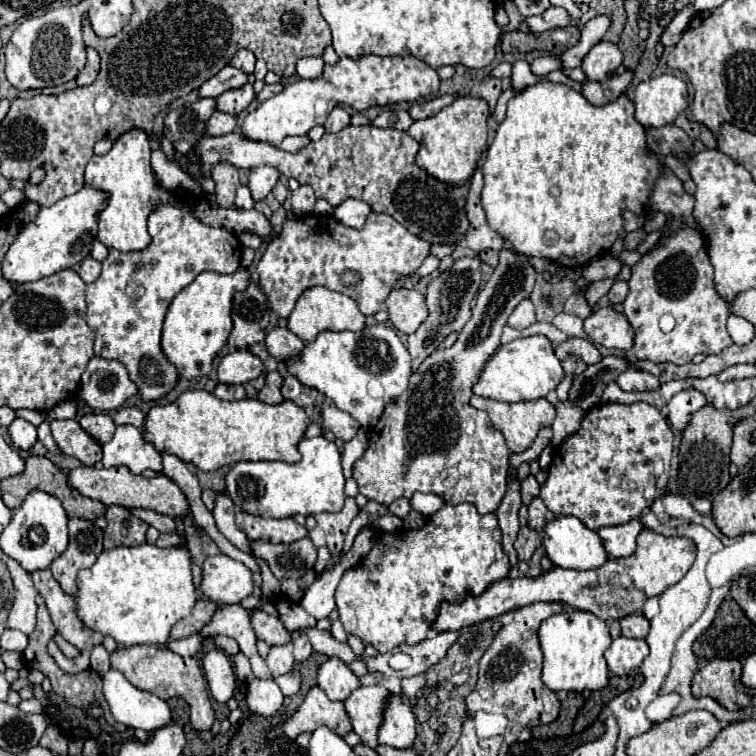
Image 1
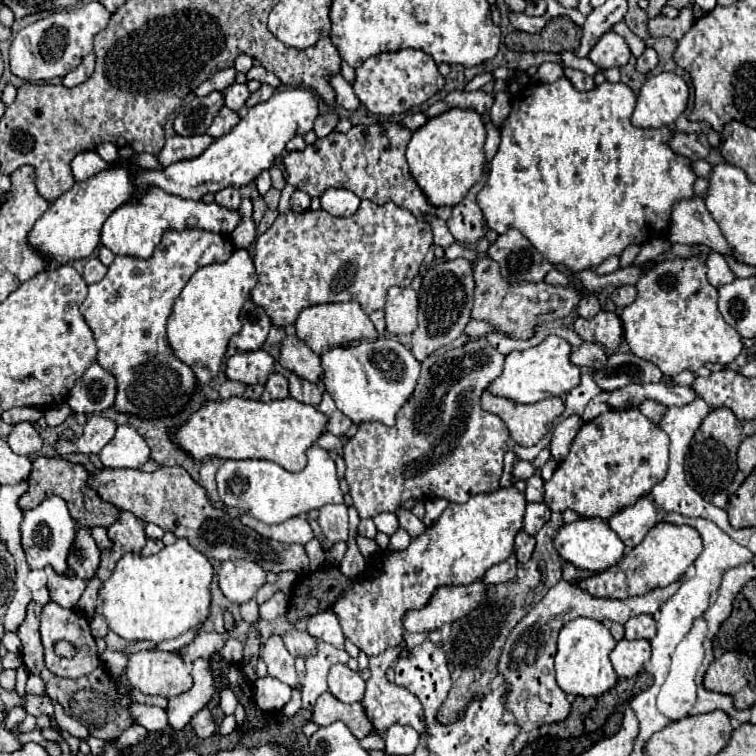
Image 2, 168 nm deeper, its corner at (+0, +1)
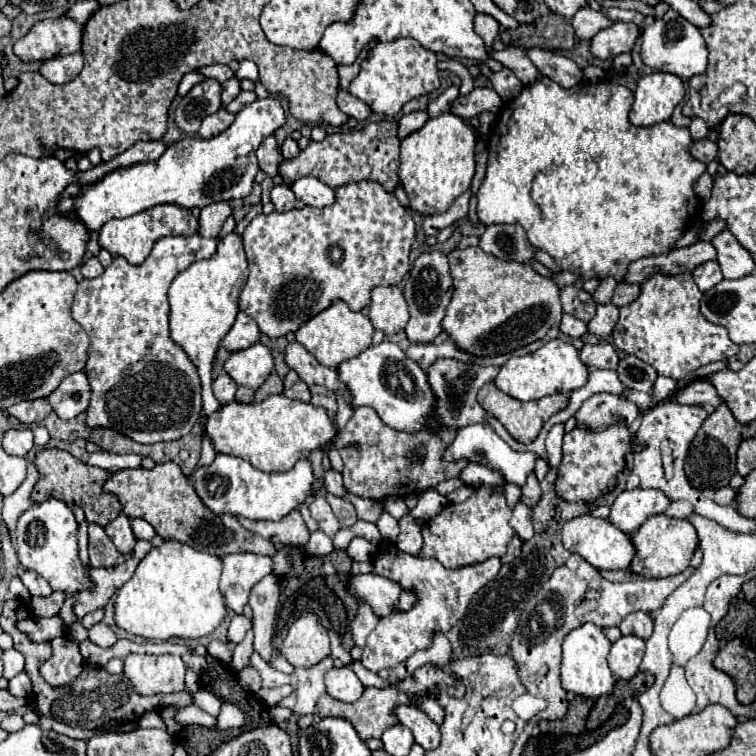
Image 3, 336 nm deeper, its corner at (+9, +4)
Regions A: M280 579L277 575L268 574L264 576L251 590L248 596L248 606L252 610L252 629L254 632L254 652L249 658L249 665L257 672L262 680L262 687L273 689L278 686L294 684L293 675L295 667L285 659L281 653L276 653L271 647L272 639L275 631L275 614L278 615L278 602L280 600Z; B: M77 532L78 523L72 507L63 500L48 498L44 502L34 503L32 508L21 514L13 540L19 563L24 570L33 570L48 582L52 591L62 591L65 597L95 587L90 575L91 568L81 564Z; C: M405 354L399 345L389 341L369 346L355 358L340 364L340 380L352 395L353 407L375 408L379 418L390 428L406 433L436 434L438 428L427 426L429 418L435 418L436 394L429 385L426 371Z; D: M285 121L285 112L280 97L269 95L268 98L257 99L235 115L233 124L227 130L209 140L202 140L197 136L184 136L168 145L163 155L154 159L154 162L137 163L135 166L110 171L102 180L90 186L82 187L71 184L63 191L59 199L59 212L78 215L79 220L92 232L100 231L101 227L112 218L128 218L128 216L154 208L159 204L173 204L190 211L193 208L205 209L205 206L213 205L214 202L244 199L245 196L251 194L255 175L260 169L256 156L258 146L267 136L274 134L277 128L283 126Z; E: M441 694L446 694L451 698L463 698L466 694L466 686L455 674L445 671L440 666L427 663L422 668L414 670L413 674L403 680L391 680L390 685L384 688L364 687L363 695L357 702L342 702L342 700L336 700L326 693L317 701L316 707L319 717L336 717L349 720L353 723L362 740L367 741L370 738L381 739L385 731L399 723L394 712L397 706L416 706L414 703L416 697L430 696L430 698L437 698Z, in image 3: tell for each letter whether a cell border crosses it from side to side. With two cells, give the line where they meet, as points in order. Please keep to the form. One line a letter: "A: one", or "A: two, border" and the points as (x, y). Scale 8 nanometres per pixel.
A: two, border (254, 651), (278, 671), (292, 676)
B: one
C: one
D: one
E: one

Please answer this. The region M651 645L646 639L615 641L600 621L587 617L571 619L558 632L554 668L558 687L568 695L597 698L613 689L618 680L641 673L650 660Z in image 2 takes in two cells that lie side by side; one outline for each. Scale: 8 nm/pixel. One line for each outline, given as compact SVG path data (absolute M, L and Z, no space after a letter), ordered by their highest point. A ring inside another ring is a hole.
M587 617L571 619L558 632L554 668L558 687L568 695L597 698L618 682L609 655L617 641L600 621Z
M621 639L609 655L618 680L632 678L641 673L650 660L651 645L646 639Z

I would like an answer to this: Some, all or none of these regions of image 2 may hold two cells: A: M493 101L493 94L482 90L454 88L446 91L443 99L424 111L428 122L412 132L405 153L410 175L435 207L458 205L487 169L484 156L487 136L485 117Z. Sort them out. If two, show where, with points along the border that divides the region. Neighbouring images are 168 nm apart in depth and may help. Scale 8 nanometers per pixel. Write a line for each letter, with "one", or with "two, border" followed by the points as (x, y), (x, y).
A: two, border (484, 117), (473, 108), (455, 106), (428, 118)

